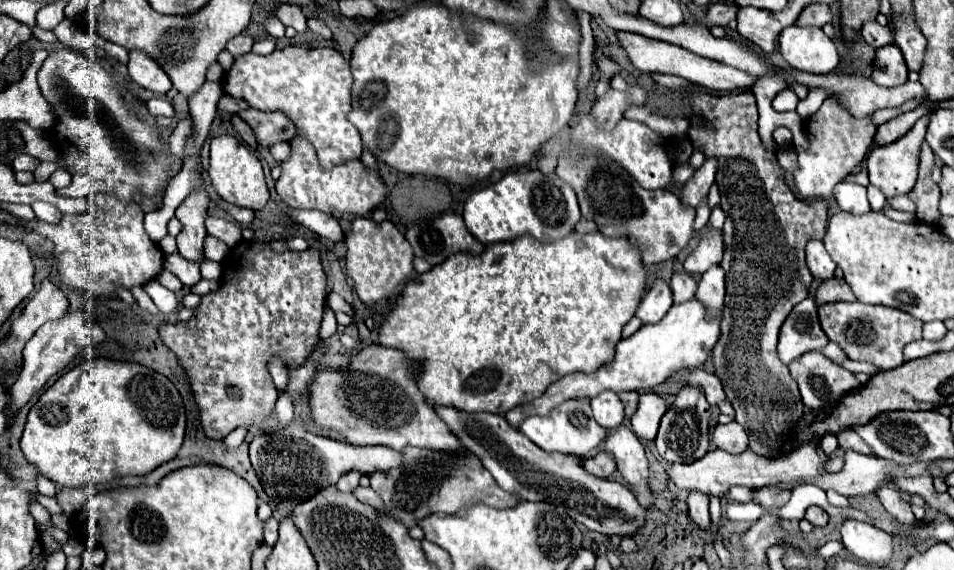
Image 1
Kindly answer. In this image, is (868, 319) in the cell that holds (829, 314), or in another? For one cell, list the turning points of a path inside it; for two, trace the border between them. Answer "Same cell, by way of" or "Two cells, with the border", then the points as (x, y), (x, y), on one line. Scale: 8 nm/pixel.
Same cell, by way of (838, 317), (846, 312)

